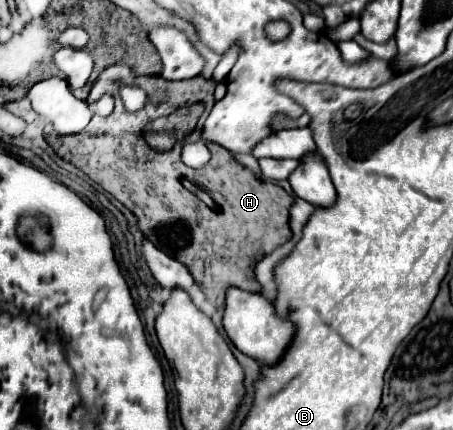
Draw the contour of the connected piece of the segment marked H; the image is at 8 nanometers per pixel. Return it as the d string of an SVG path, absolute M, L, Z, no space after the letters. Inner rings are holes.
M197 76L193 80L159 80L155 90L161 90L163 104L149 102L145 110L139 114L129 114L123 108L121 98L115 92L115 86L109 84L107 90L111 90L111 96L115 98L115 108L109 116L93 116L91 122L79 132L69 136L57 136L53 140L47 138L47 142L53 146L53 150L67 162L75 164L79 170L83 170L91 180L95 180L99 186L103 186L111 196L115 196L123 206L127 206L137 218L141 232L163 252L169 252L169 256L177 258L181 264L189 268L195 282L205 292L207 300L215 306L223 308L225 304L225 292L227 288L235 286L249 292L261 292L259 282L253 276L253 248L255 248L255 262L259 262L265 254L271 254L277 246L291 240L291 228L289 228L289 208L293 206L293 196L287 194L281 186L273 182L259 180L253 170L247 166L241 166L233 160L233 154L229 154L225 148L213 146L211 150L211 162L203 170L191 170L181 162L181 144L175 144L169 152L155 152L149 148L145 138L141 136L141 128L165 114L171 114L179 106L189 106L195 102L205 102L205 108L213 108L213 92L215 92L215 80L207 80L203 76ZM181 178L187 178L189 182L211 182L211 194L215 194L215 204L219 206L219 212L209 210L197 196L193 196L189 190L183 188Z

